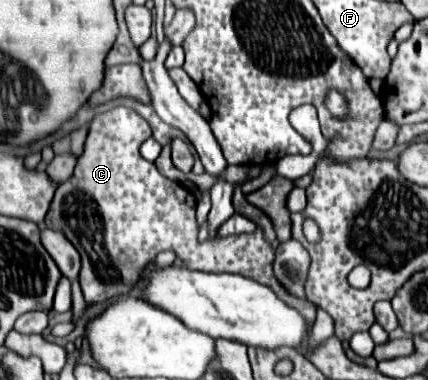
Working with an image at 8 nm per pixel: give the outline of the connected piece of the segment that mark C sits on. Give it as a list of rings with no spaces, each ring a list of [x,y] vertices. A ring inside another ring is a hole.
[[[115,108],[95,116],[75,174],[55,190],[55,198],[47,212],[47,228],[63,232],[81,254],[79,282],[85,300],[93,304],[129,294],[145,264],[155,260],[159,252],[173,250],[191,270],[233,272],[273,288],[285,304],[307,320],[309,338],[315,306],[309,300],[297,300],[281,290],[271,268],[275,254],[271,246],[265,244],[261,230],[257,228],[255,234],[217,238],[201,244],[197,240],[195,196],[179,182],[161,176],[157,166],[139,154],[143,136],[151,136],[151,128],[129,108]]]

